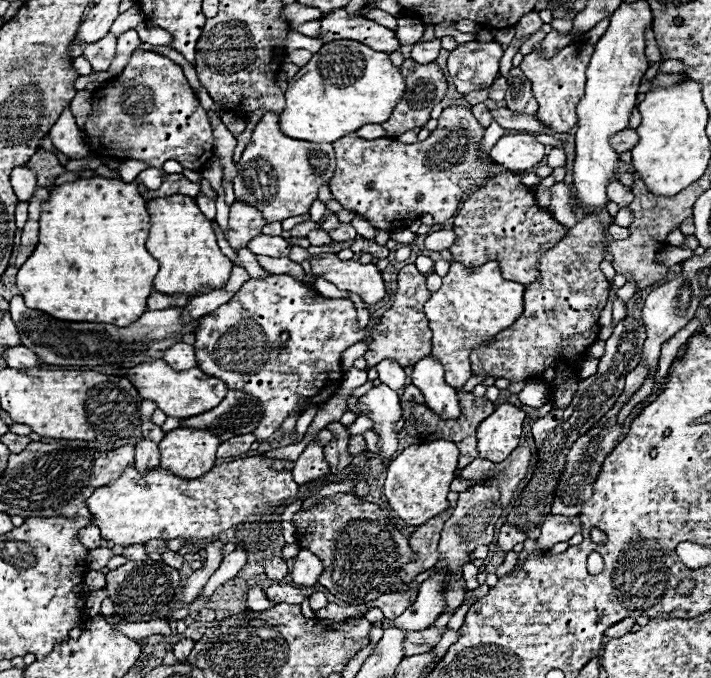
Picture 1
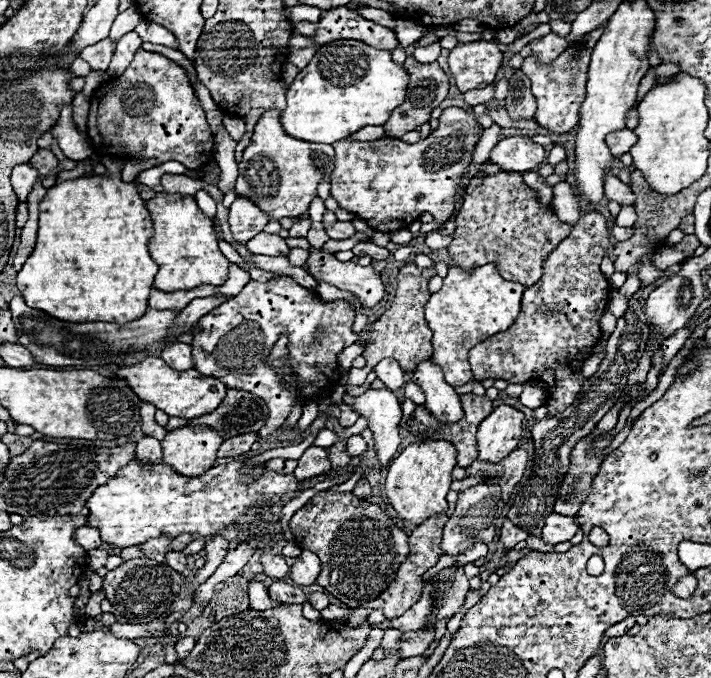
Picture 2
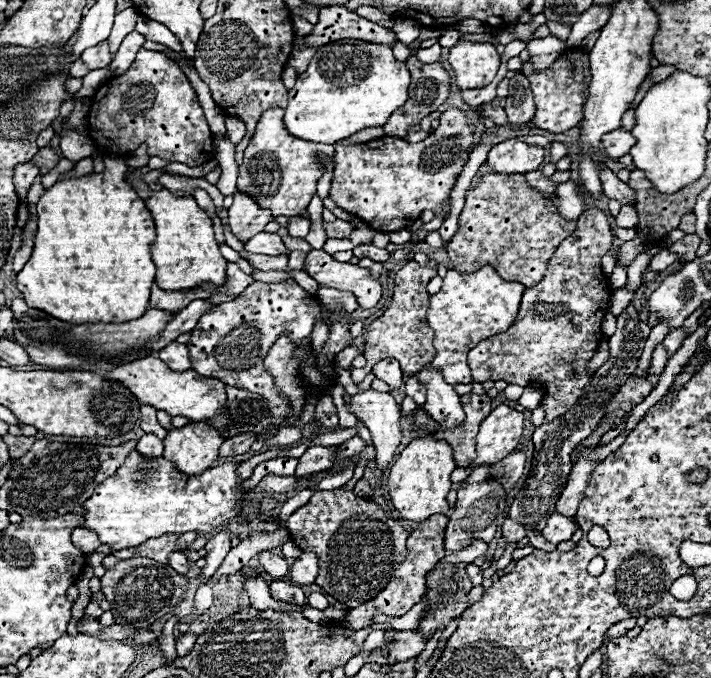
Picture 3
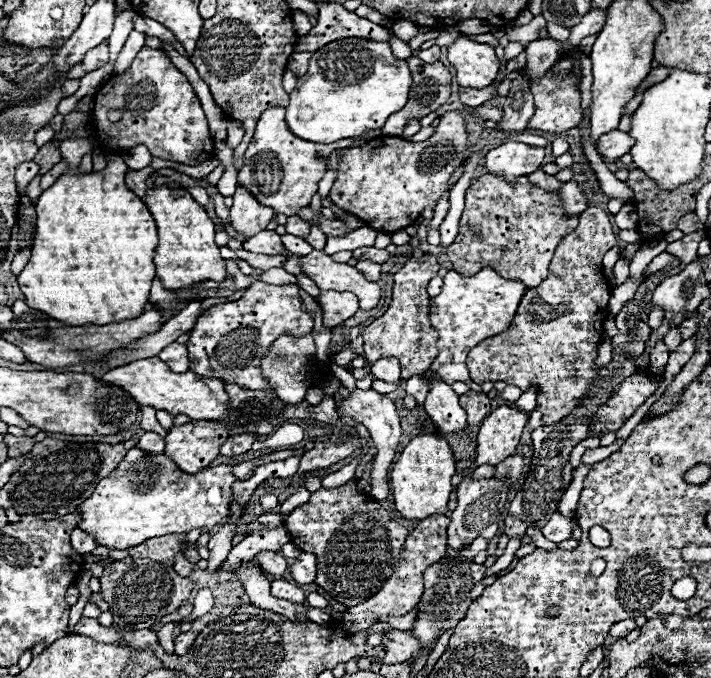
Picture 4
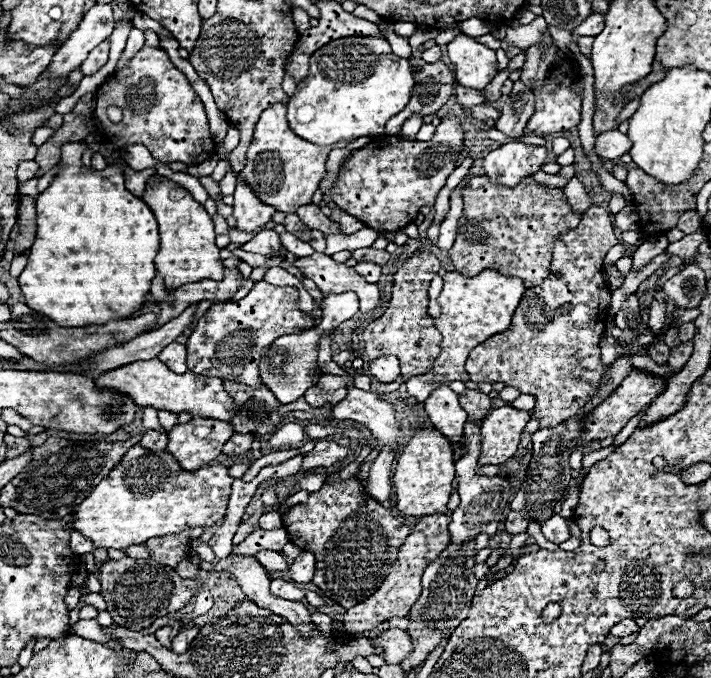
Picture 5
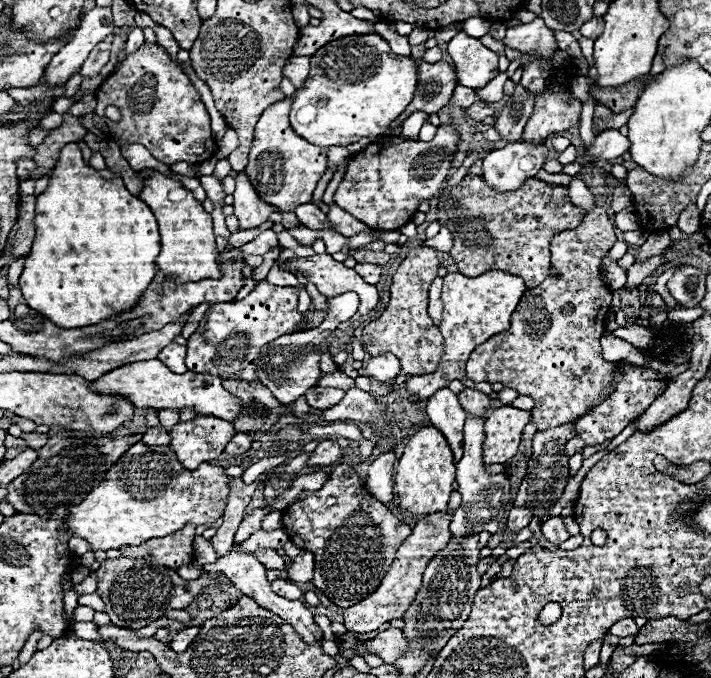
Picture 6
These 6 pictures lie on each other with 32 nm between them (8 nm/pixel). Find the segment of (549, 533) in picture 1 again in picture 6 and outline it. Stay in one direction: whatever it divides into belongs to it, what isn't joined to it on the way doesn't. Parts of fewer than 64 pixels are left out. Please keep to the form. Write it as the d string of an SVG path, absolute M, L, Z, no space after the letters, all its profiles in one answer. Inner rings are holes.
M560 516L548 518L548 520L542 524L542 532L544 532L546 540L552 542L552 544L556 544L556 546L560 546L562 542L566 542L566 540L570 538L570 534L568 534L568 530L566 530L566 526L564 526L564 522L562 522Z

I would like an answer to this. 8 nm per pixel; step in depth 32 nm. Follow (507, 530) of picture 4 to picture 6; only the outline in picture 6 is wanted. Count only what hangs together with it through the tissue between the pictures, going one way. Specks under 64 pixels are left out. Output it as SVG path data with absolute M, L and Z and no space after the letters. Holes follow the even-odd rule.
M520 506L520 508L512 508L510 514L508 514L508 528L514 530L514 532L520 532L522 528L526 528L532 520L532 512L526 508L526 506Z

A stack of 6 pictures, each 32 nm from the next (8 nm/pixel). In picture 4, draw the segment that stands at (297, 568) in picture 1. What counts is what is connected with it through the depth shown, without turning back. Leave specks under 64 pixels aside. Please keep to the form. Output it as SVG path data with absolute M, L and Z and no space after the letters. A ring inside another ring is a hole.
M302 552L296 562L290 566L290 576L298 584L310 584L316 576L316 556L310 552Z

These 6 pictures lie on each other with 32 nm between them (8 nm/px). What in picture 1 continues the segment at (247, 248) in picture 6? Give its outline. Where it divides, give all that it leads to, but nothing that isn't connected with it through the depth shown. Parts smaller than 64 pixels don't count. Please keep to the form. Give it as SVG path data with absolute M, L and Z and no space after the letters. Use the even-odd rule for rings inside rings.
M266 234L256 236L256 240L250 240L248 242L248 250L258 254L258 256L272 256L272 258L290 254L290 246L288 246L288 242L284 238L266 236Z

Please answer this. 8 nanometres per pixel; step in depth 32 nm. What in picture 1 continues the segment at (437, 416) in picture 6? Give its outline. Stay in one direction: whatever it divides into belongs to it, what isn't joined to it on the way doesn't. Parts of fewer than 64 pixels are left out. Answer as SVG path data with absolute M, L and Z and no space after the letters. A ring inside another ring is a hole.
M426 356L414 366L412 384L416 384L422 390L426 406L442 420L460 418L456 390L444 382L444 368L434 356Z

